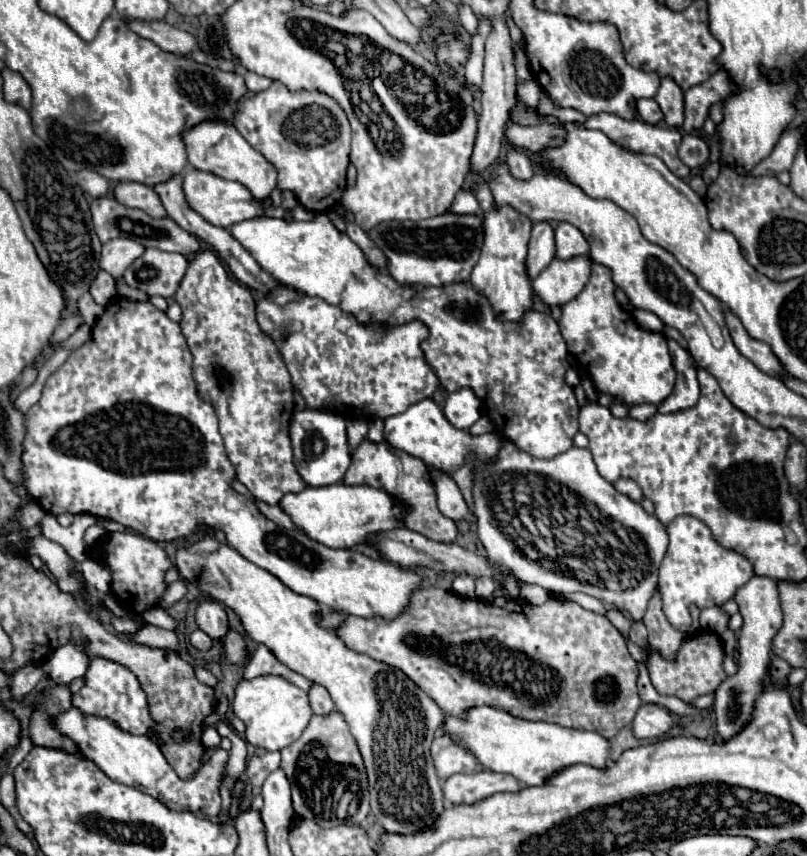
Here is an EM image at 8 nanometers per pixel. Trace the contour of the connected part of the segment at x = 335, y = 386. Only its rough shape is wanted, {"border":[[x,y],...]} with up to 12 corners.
{"border":[[256,304],[308,408],[388,418],[440,388],[422,322]]}

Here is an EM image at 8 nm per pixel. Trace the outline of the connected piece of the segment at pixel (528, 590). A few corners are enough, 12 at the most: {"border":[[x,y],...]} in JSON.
{"border":[[524,586],[520,596],[542,604],[552,592],[542,586]]}

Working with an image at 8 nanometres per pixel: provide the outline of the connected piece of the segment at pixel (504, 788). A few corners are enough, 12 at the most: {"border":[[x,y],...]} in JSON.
{"border":[[490,770],[452,774],[444,800],[470,804],[496,792],[518,792],[522,782]]}

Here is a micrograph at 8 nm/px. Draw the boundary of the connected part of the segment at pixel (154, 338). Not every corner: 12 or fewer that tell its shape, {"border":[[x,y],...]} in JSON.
{"border":[[112,298],[24,414],[24,486],[156,542],[222,530],[296,594],[422,580],[232,488],[180,326]]}

